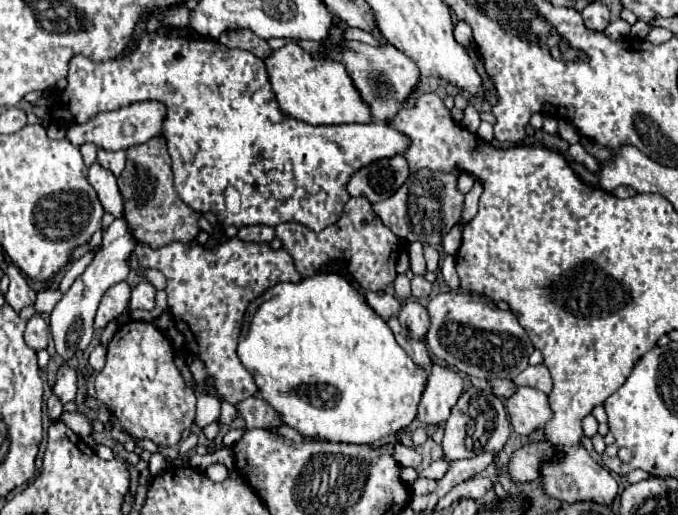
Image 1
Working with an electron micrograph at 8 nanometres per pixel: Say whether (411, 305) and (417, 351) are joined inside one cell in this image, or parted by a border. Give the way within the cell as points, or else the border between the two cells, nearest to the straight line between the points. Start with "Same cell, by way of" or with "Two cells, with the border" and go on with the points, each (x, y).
Two cells, with the border (398, 317), (400, 324), (402, 324), (402, 326), (404, 326), (404, 328), (408, 330), (409, 335), (414, 340), (425, 341)

